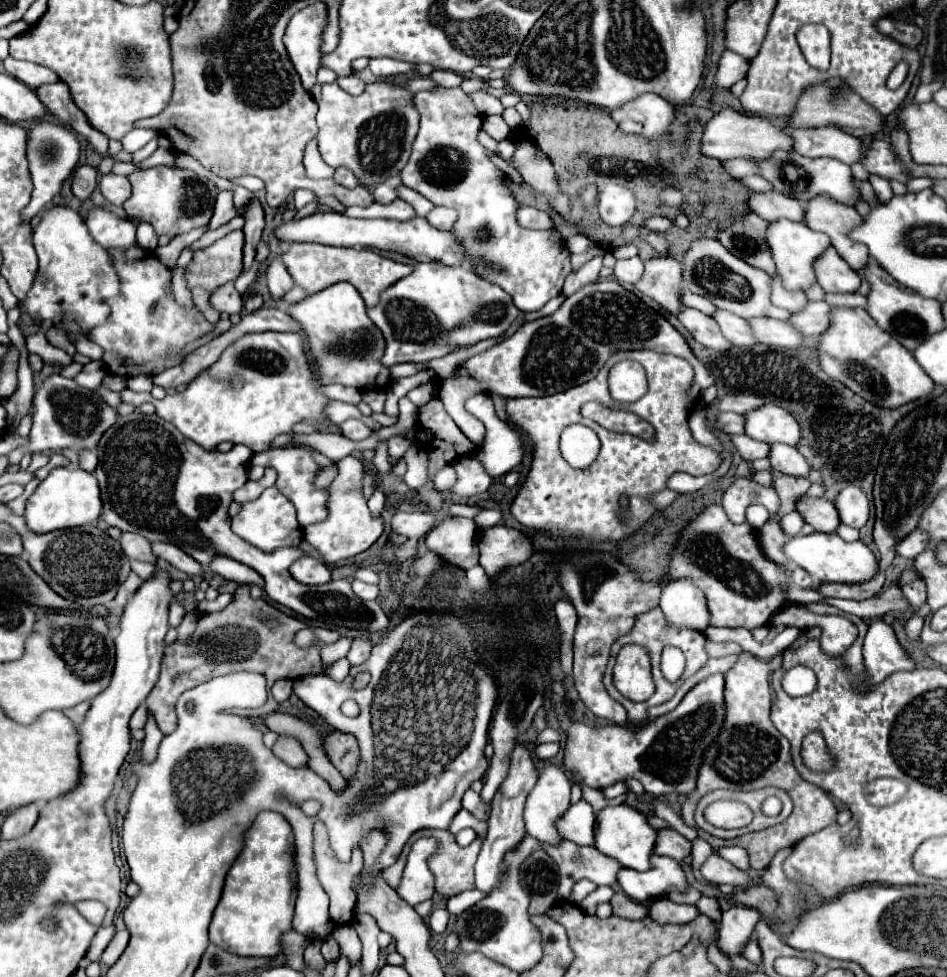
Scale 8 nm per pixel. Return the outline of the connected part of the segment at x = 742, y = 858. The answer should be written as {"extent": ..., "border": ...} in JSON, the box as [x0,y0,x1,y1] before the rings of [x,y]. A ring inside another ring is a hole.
{"extent":[718,846,750,870],"border":[[[740,846],[720,848],[720,850],[718,850],[718,856],[722,856],[722,858],[728,860],[728,862],[732,862],[732,864],[734,864],[736,868],[740,868],[740,870],[748,870],[748,868],[750,868],[750,864],[748,864],[748,854],[746,854],[746,850],[740,848]]]}

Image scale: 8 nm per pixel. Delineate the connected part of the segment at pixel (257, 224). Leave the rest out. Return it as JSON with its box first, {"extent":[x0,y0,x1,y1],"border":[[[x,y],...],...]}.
{"extent":[240,198,264,268],"border":[[[252,198],[244,210],[240,212],[240,216],[244,218],[244,266],[250,268],[254,262],[254,254],[256,254],[256,244],[260,242],[262,230],[264,230],[264,210],[260,206],[260,202],[256,198]]]}

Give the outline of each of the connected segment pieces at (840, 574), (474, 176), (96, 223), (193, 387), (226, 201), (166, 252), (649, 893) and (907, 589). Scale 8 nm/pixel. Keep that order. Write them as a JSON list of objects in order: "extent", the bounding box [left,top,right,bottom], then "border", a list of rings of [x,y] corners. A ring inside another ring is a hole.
[{"extent":[782,532,878,584],"border":[[[814,532],[810,536],[798,534],[784,542],[782,552],[820,582],[846,582],[846,584],[866,582],[876,574],[878,566],[874,554],[868,550],[864,542],[860,540],[846,542],[838,534],[824,534],[824,532]]]},{"extent":[400,86,572,312],"border":[[[438,86],[434,90],[418,92],[414,94],[414,106],[420,114],[420,130],[412,146],[410,162],[400,172],[402,184],[420,192],[436,206],[448,206],[460,212],[452,232],[458,234],[458,242],[462,242],[462,246],[466,246],[466,250],[470,250],[474,258],[482,258],[482,262],[486,262],[486,270],[474,270],[474,274],[506,290],[512,296],[516,308],[520,308],[522,312],[542,308],[548,300],[556,298],[562,292],[566,272],[572,272],[568,248],[564,244],[552,244],[548,238],[548,230],[528,230],[516,222],[518,204],[502,184],[506,174],[488,160],[484,146],[476,140],[478,130],[482,126],[482,116],[462,88]]]},{"extent":[86,208,136,248],"border":[[[102,208],[90,210],[86,226],[92,238],[104,248],[130,248],[136,244],[136,226],[134,222],[120,218]]]},{"extent":[122,332,328,452],"border":[[[250,332],[232,342],[184,392],[162,400],[152,398],[148,392],[122,392],[122,400],[134,406],[152,402],[160,418],[174,424],[204,450],[212,452],[220,442],[246,442],[254,452],[264,452],[276,436],[290,434],[292,426],[306,418],[328,424],[322,412],[328,398],[318,394],[318,386],[306,362],[302,334]],[[232,378],[242,378],[240,390],[232,388]]]},{"extent":[208,192,236,230],"border":[[[218,192],[218,198],[216,198],[216,206],[214,206],[214,216],[208,224],[210,230],[216,230],[224,224],[228,224],[234,216],[236,216],[236,208],[232,204],[232,194],[230,192]]]},{"extent":[156,228,208,268],"border":[[[200,228],[200,230],[192,230],[192,232],[188,232],[188,234],[176,236],[174,240],[170,240],[168,246],[158,246],[158,248],[156,248],[158,260],[160,260],[164,266],[172,268],[174,262],[176,262],[176,258],[180,256],[180,252],[182,252],[186,246],[190,246],[194,240],[198,240],[206,230],[208,230],[208,228],[204,228],[204,230],[202,230],[202,228]]]},{"extent":[618,856,686,902],"border":[[[650,856],[650,870],[638,872],[624,868],[618,870],[618,884],[620,888],[636,902],[646,902],[652,898],[660,898],[668,894],[670,886],[676,886],[678,890],[686,890],[686,874],[682,866],[666,856]]]},{"extent":[902,577,927,608],"border":[[[920,577],[914,580],[912,584],[904,586],[904,588],[902,588],[902,592],[904,592],[904,596],[910,600],[910,604],[914,604],[916,608],[918,608],[918,606],[922,606],[922,604],[927,600],[926,585]]]}]

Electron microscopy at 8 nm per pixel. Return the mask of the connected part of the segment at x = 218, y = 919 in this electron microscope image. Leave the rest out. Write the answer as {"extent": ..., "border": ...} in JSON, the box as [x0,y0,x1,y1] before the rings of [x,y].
{"extent":[210,812,294,956],"border":[[[260,812],[254,826],[246,832],[246,846],[242,854],[236,858],[232,868],[228,870],[222,898],[214,910],[214,918],[210,924],[210,942],[230,950],[230,954],[238,956],[276,956],[280,952],[280,936],[292,928],[294,914],[294,898],[292,898],[292,882],[294,876],[294,838],[292,828],[286,818],[278,812]]]}

